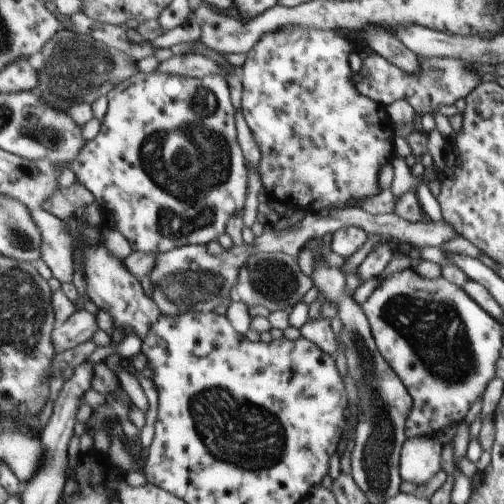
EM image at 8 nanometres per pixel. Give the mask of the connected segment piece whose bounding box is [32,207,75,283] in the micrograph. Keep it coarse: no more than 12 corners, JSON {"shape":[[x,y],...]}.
{"shape":[[42,207],[41,258],[54,278],[72,282],[73,238],[66,222]]}

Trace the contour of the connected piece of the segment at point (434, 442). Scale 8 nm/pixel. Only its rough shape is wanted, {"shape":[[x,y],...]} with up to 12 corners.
{"shape":[[437,437],[408,438],[401,480],[426,484],[442,470]]}

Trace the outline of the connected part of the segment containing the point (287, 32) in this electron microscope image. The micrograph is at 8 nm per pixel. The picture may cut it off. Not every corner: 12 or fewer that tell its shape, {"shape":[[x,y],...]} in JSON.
{"shape":[[334,30],[240,67],[264,191],[305,212],[382,192],[386,108]]}

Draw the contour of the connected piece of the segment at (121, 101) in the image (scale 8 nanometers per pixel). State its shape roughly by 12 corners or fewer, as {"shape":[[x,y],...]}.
{"shape":[[136,73],[68,163],[133,251],[208,244],[248,172],[226,77]]}

